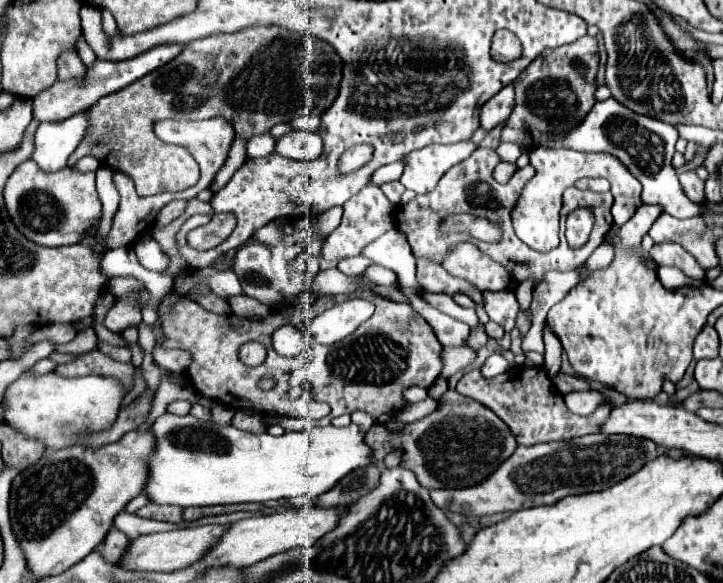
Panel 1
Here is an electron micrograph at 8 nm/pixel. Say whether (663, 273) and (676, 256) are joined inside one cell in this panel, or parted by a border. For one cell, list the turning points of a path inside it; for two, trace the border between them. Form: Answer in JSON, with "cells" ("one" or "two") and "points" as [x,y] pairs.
{"cells":"two","points":[[659,267],[679,268],[685,274],[685,277],[688,277],[689,279],[696,279],[697,281],[702,282]]}

